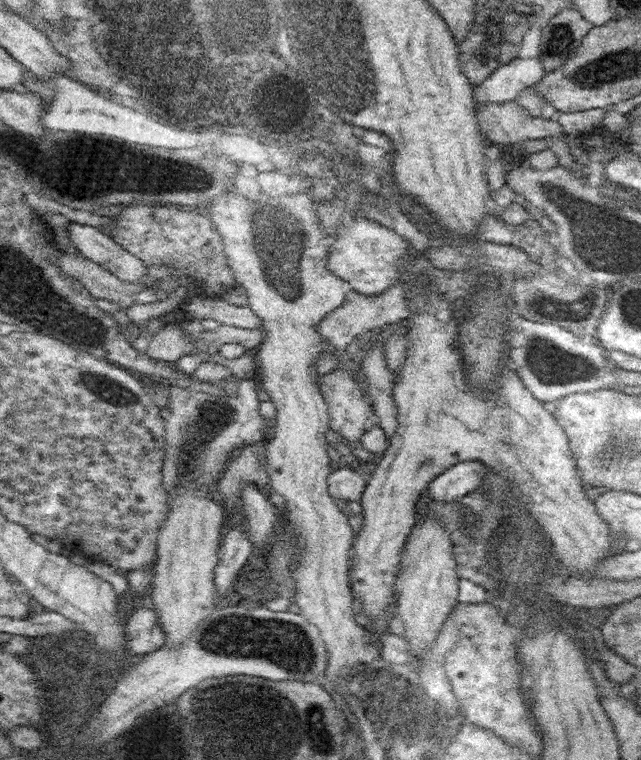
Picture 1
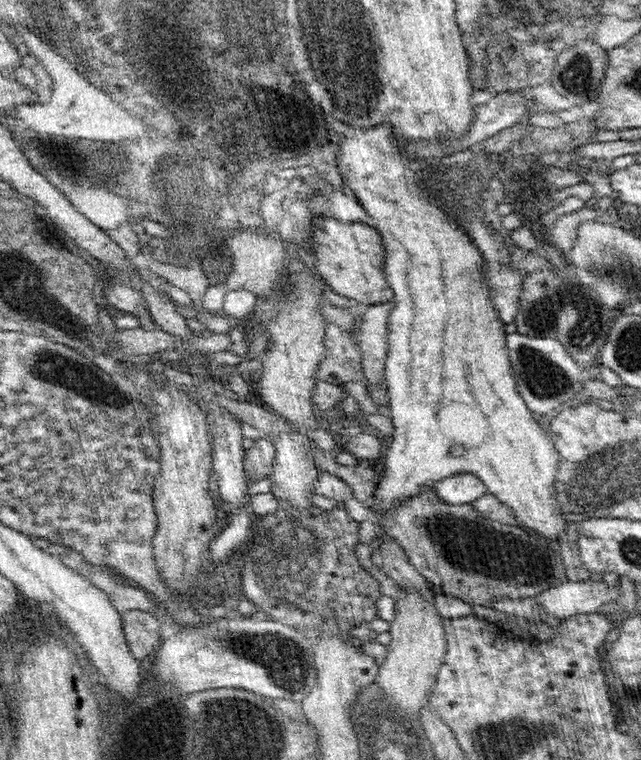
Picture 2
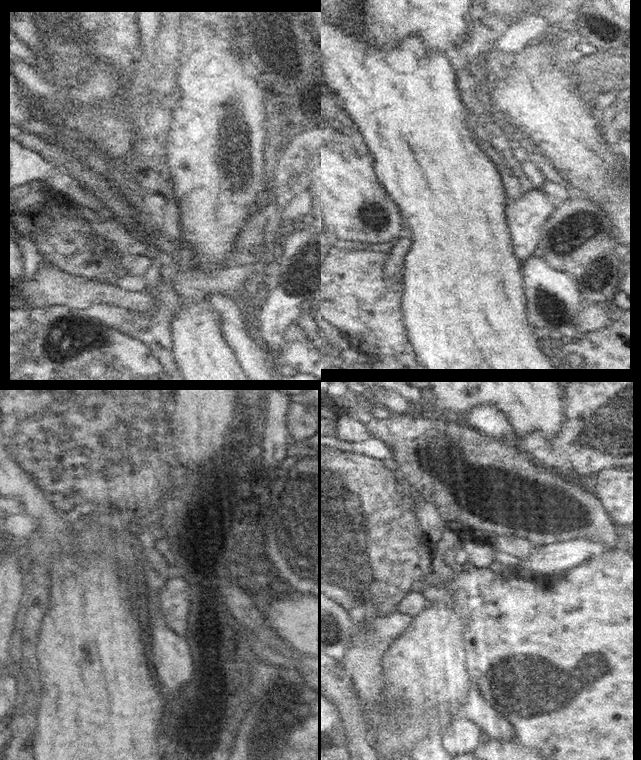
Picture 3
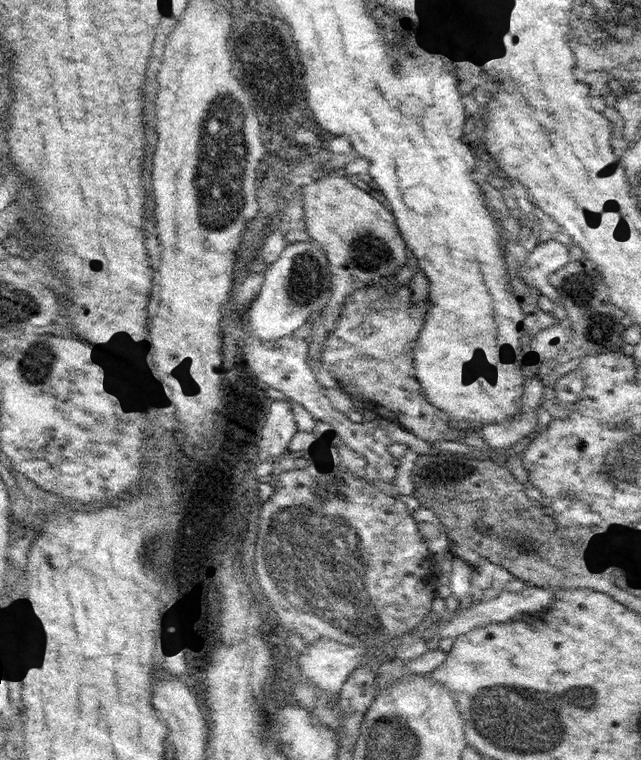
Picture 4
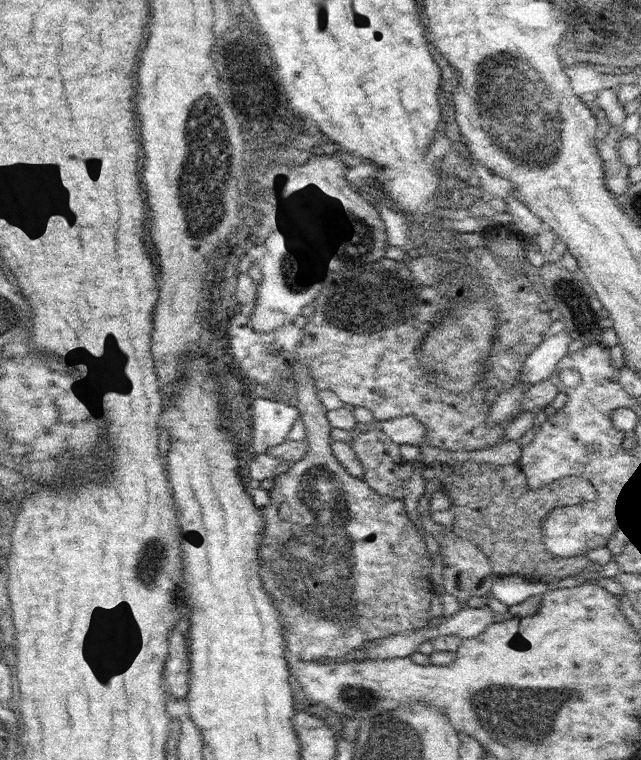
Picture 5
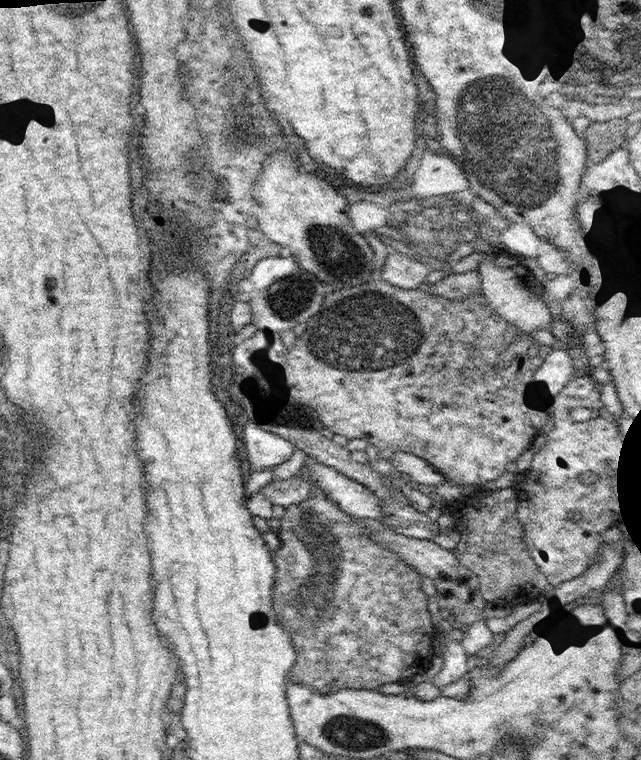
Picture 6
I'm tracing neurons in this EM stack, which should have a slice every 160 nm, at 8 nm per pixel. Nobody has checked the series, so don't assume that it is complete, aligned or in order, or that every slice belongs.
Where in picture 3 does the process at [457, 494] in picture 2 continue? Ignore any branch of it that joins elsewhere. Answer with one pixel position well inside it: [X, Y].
[487, 419]

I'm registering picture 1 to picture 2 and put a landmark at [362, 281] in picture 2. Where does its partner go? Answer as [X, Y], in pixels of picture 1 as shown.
[363, 269]

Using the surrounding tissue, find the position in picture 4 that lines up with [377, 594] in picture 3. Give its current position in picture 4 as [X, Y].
[371, 628]

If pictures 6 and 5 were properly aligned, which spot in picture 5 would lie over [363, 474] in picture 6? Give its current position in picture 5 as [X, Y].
[372, 442]

